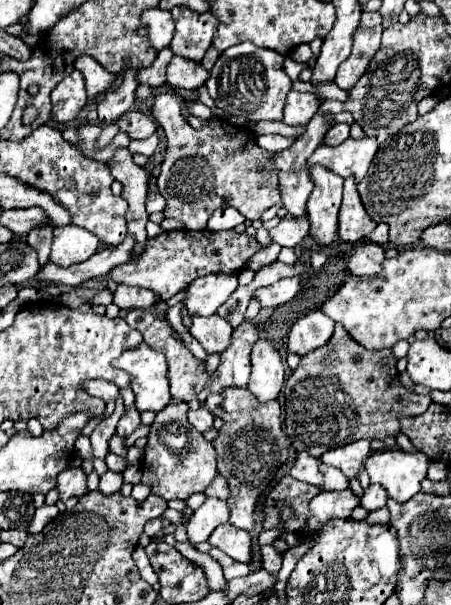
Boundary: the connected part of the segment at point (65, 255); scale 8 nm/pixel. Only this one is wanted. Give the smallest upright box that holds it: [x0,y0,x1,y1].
[50,224,100,266]

